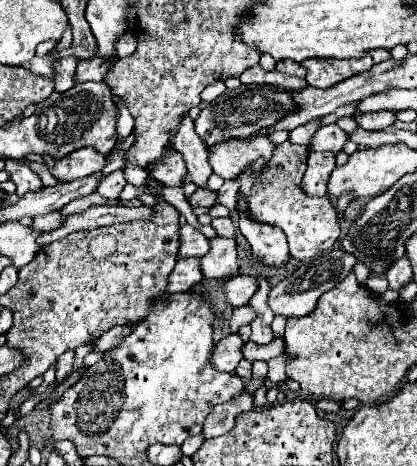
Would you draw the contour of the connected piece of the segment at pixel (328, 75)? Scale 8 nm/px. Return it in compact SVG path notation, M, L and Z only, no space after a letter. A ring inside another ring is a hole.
M373 50L365 52L361 60L303 60L301 64L307 68L307 82L315 88L329 88L337 82L369 70L373 64L389 60L391 54L387 50Z

